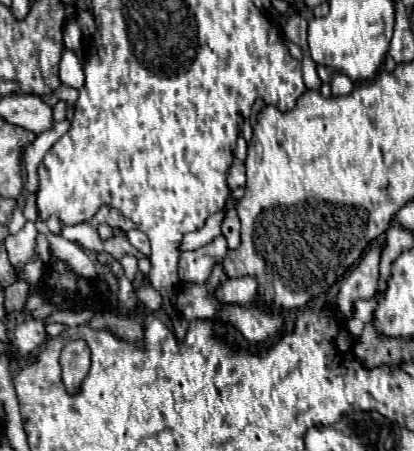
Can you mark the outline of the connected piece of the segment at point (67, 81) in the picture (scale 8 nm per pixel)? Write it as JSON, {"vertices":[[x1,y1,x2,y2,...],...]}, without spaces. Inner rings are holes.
{"vertices":[[64,49,62,59,60,59,60,81,72,89,82,89,84,87,84,73,78,57,74,51]]}

